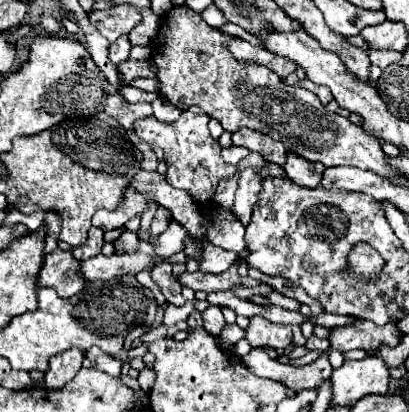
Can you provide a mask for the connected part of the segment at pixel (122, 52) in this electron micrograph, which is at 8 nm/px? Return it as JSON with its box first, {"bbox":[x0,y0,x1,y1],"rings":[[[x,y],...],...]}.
{"bbox":[110,35,130,65],"rings":[[[122,35],[122,37],[118,37],[112,45],[110,45],[110,61],[114,63],[114,65],[120,65],[122,61],[126,61],[128,59],[128,55],[130,55],[130,43],[128,43],[128,37],[126,35]]]}

